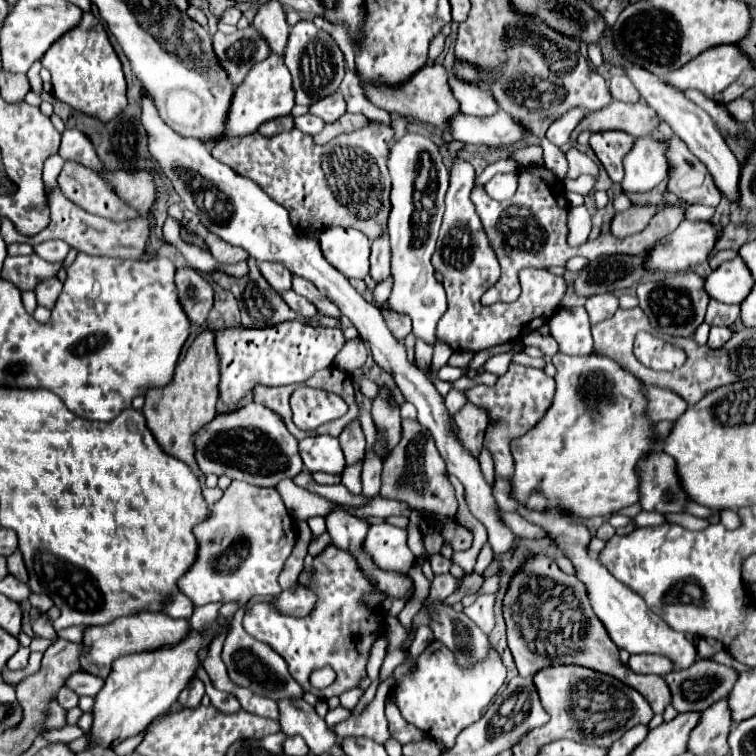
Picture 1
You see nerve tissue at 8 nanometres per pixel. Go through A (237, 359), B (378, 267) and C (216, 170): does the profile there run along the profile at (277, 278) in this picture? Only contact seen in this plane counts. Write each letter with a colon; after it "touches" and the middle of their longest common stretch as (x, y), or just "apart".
A: apart
B: apart
C: touches (277, 262)

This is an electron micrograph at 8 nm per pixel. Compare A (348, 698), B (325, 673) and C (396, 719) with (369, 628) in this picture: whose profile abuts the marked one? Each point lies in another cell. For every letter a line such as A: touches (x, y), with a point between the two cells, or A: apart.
A: touches (348, 690)
B: touches (319, 669)
C: apart

